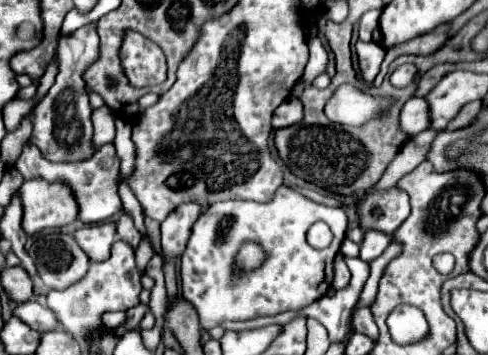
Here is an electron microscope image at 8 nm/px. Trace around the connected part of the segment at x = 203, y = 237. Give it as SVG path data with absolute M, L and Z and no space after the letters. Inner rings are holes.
M281 186L271 202L253 202L253 200L227 200L227 202L215 202L213 206L209 206L199 220L193 224L187 248L181 256L181 290L183 296L195 306L201 326L213 328L217 326L221 320L253 320L259 316L275 316L281 312L299 312L305 306L317 302L321 296L327 294L327 290L331 288L333 282L333 260L339 252L339 246L345 238L345 230L347 230L347 214L341 208L331 208L325 204L317 204L285 186ZM323 220L331 232L333 232L333 242L329 248L323 250L315 250L307 244L305 234L307 230L315 224ZM245 242L255 242L259 244L267 258L263 260L261 266L241 272L237 274L235 268L235 256L237 250L241 250L241 246Z

